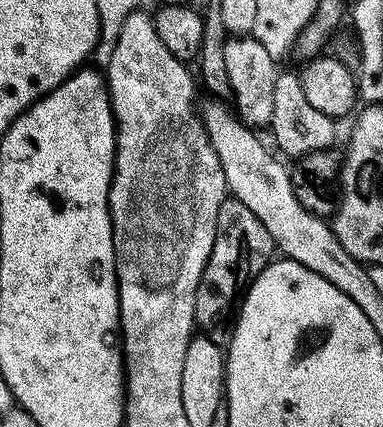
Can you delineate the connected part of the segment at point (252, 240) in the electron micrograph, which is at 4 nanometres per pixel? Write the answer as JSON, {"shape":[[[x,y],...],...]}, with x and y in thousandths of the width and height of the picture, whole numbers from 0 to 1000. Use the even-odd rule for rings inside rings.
{"shape":[[[587,464],[569,482],[569,520],[559,576],[533,625],[507,698],[512,768],[577,810],[606,799],[616,749],[637,714],[637,686],[715,600],[715,574],[695,529],[663,511],[663,499],[614,464]],[[713,590],[713,593],[710,593]]]}

